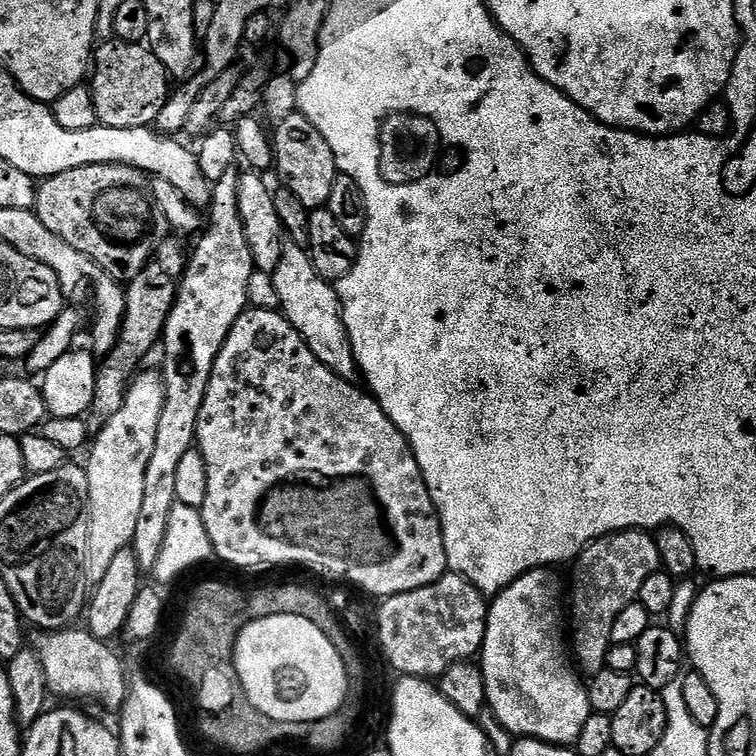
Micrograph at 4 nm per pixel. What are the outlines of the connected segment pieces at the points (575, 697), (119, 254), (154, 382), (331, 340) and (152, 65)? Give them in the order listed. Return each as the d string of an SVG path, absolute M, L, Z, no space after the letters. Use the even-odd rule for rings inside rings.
M535 568L491 601L482 649L487 707L496 715L495 723L513 737L572 746L593 710L585 681L556 649L560 584L550 573L548 568Z
M121 164L82 166L78 170L66 170L66 174L47 177L37 187L34 211L49 230L54 230L54 234L62 238L62 242L70 242L74 250L82 250L82 254L89 256L109 276L124 282L133 280L152 261L152 254L162 239L161 221L156 201L152 198L149 177L137 168Z
M159 371L144 372L128 385L128 393L122 402L122 410L110 418L110 422L99 425L91 441L92 453L88 456L88 537L86 538L86 578L89 585L102 582L106 569L122 550L130 547L134 529L138 526L138 514L142 507L142 489L146 483L146 466L150 466L150 454L154 454L154 441L158 438L158 422L162 419L164 406L164 378Z
M285 247L284 261L271 275L280 299L279 311L284 313L284 317L298 330L298 334L302 334L318 362L334 370L334 374L345 378L355 377L358 372L356 355L352 352L348 328L344 325L340 297L336 295L335 287L316 273L312 257L305 249Z
M118 39L105 40L95 49L90 64L90 87L94 94L96 119L118 130L151 128L159 121L162 106L170 95L168 71L151 48ZM101 47L101 48L100 48Z

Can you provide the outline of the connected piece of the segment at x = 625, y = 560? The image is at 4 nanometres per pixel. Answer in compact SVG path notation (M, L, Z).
M647 531L612 532L593 540L576 557L571 568L572 652L576 655L579 671L591 678L606 666L608 650L613 645L614 618L618 618L626 606L637 603L646 578L661 571L660 551L655 535Z

